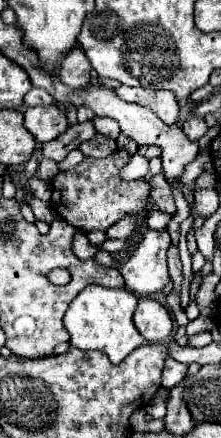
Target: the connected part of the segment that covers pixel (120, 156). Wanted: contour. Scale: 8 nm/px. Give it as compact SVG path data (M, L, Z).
M116 150L114 154L106 156L106 158L84 158L82 164L78 164L72 170L60 172L54 180L52 180L52 208L58 212L60 218L64 218L68 224L72 224L74 228L80 228L84 232L92 232L92 230L108 230L112 224L116 224L118 220L122 220L128 214L138 214L146 208L148 204L148 196L150 196L150 184L146 180L122 180L122 168L126 162L126 152Z

